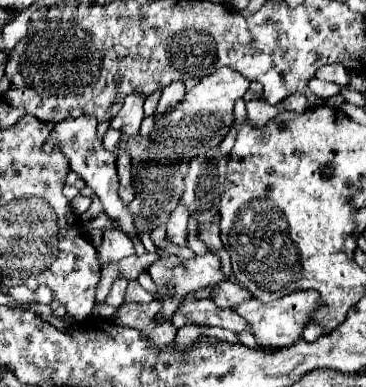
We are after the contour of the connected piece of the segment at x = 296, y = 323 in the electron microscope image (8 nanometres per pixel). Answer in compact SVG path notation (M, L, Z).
M307 289L307 291L289 293L277 301L269 301L269 303L261 303L257 299L251 299L249 303L241 303L241 307L233 307L233 311L237 311L245 321L249 321L259 345L291 347L293 343L297 343L297 339L301 339L301 333L309 325L313 311L317 311L317 307L319 307L317 291Z

